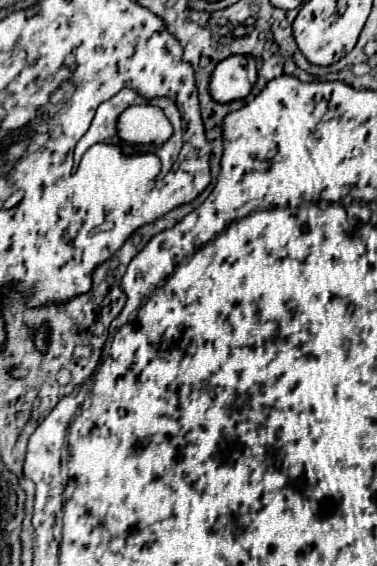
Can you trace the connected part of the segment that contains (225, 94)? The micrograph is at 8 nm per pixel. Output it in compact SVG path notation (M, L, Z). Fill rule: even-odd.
M230 55L220 61L210 77L214 101L228 103L246 97L256 83L256 63L250 55Z

